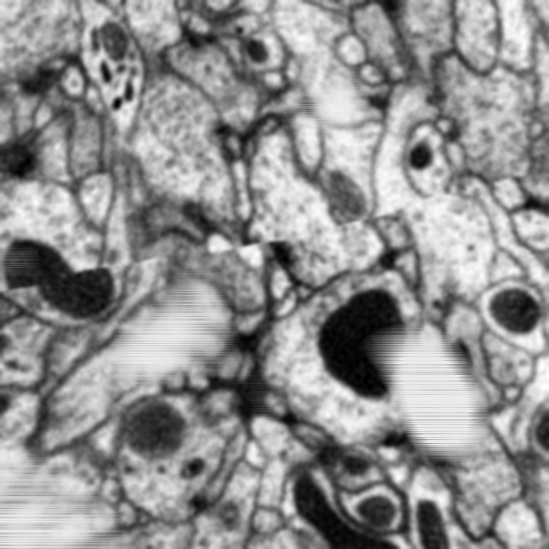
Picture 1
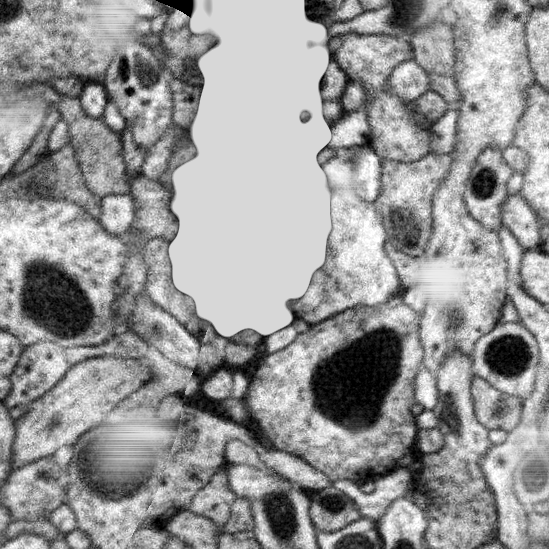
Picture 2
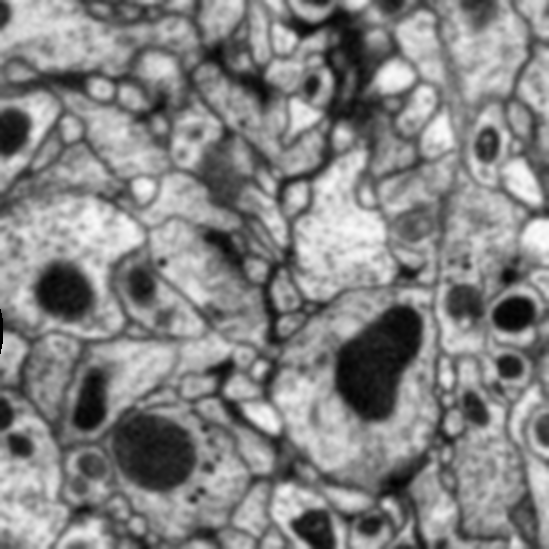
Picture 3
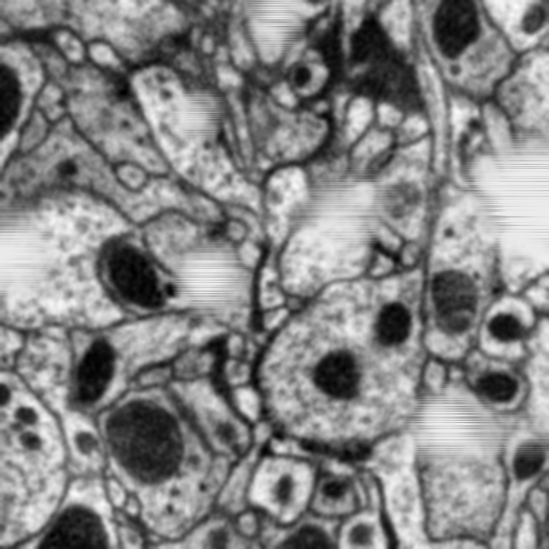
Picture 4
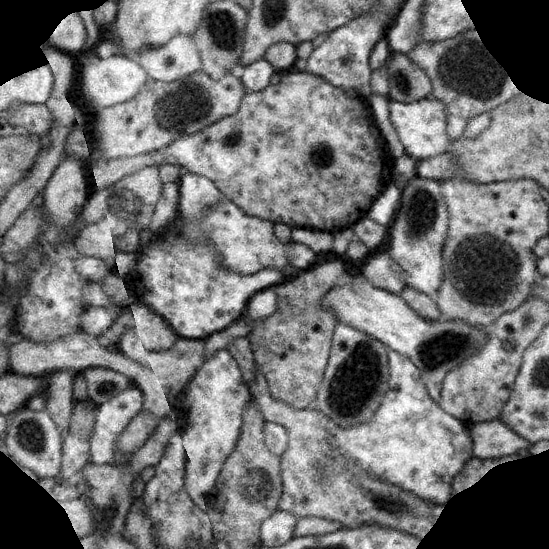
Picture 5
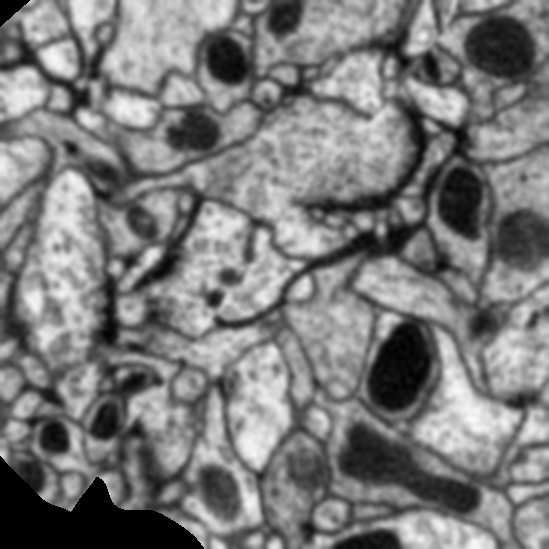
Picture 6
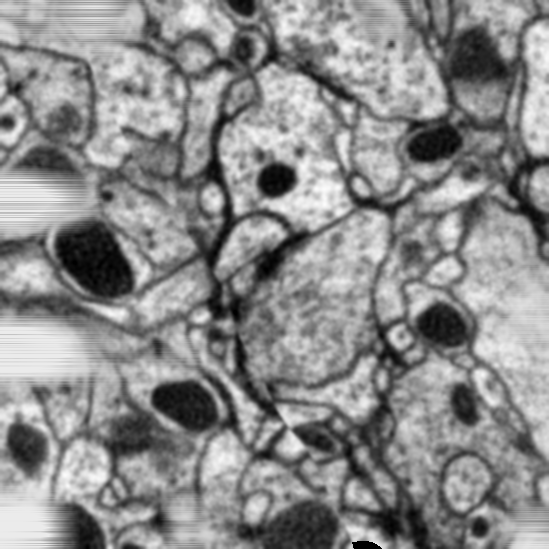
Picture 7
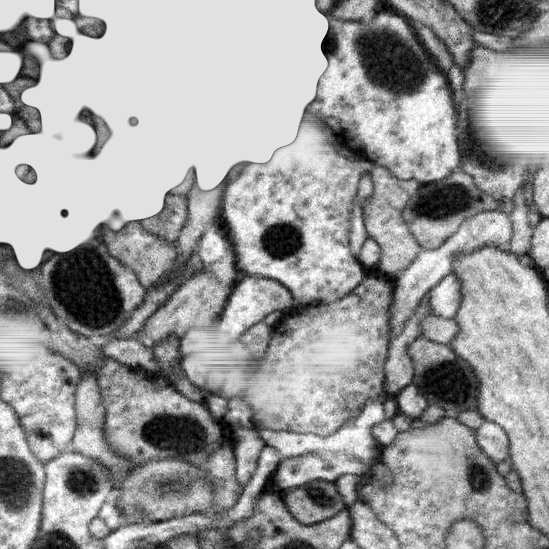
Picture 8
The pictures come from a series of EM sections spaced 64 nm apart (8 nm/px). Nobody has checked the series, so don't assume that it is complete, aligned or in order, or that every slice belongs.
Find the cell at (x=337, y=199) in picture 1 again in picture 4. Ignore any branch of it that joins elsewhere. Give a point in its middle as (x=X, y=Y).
(x=404, y=175)

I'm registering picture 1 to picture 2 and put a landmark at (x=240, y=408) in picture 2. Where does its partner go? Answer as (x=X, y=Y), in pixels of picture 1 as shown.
(x=257, y=382)

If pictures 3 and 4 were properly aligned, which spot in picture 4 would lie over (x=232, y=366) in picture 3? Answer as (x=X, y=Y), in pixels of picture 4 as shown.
(x=220, y=350)

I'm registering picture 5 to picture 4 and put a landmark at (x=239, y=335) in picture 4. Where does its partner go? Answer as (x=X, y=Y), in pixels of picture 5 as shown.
(x=345, y=257)

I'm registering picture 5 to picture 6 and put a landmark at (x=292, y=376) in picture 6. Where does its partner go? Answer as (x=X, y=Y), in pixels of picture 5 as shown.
(x=245, y=393)

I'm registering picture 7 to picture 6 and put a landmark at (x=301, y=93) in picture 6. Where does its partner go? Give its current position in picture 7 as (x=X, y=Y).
(x=378, y=356)

